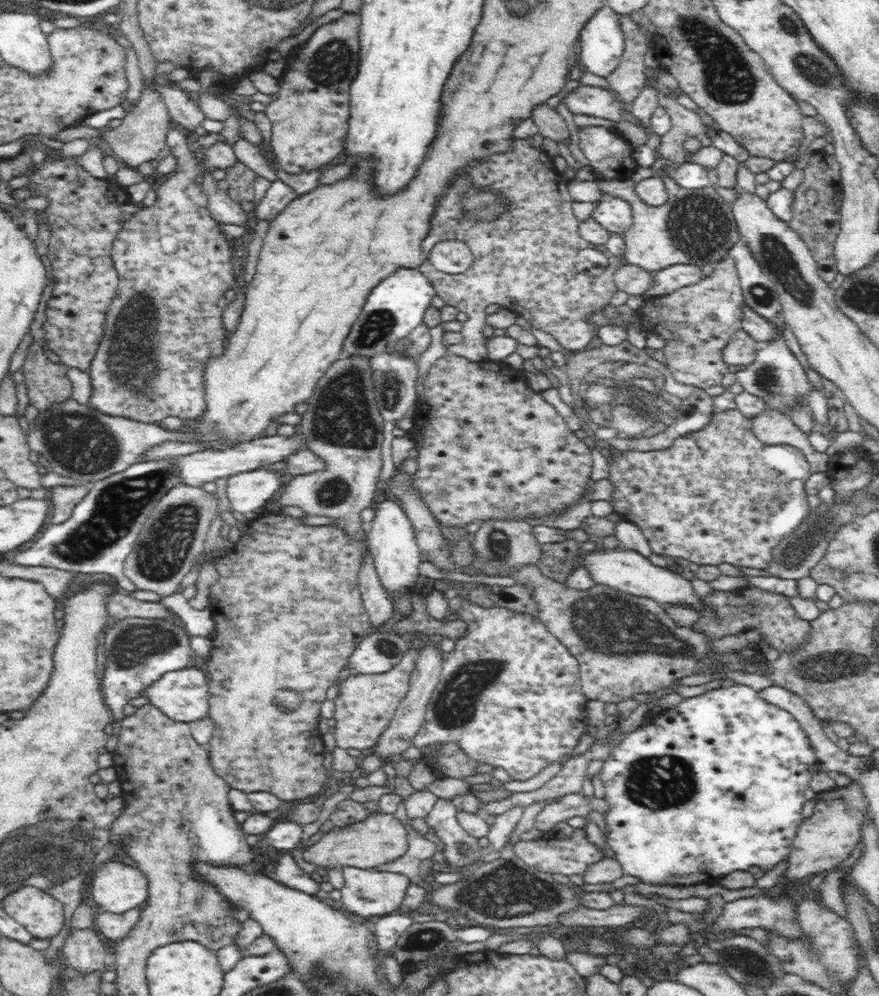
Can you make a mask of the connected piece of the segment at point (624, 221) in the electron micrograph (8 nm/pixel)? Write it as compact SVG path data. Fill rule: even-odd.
M608 196L594 206L591 216L611 233L623 235L632 226L634 213L626 199Z

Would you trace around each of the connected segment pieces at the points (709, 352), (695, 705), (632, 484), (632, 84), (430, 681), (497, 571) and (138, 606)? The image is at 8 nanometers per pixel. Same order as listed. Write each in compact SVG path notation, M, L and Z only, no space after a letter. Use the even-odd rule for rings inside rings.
M726 256L714 267L714 272L710 276L703 276L696 284L683 286L664 296L646 298L642 306L634 312L636 326L640 326L644 334L656 334L656 338L663 342L661 349L666 360L664 365L673 380L681 385L702 390L720 385L722 378L728 374L729 364L724 361L724 348L735 332L742 329L743 307L746 305L735 262Z
M737 683L730 687L704 691L698 696L685 698L675 707L662 708L648 722L626 734L610 748L599 775L604 785L604 801L610 806L608 812L603 814L606 842L614 852L615 861L622 867L622 874L638 878L640 882L650 886L696 886L702 882L713 884L730 872L746 871L750 866L771 870L789 855L792 841L802 822L802 806L807 801L806 789L812 776L818 772L821 772L821 767L815 746L795 715L783 707L766 702L754 688L746 684Z
M738 409L714 412L708 426L695 433L685 435L684 438L677 438L664 450L658 451L619 451L610 452L608 456L608 476L606 480L614 486L614 492L610 496L610 504L614 513L622 515L625 521L632 522L640 528L652 546L652 551L658 555L684 559L691 565L702 565L704 567L717 567L720 564L732 564L746 568L767 568L772 558L772 550L778 546L784 538L789 538L794 530L797 530L802 523L808 519L810 508L808 507L808 478L812 476L811 466L805 459L803 452L793 446L770 446L757 440L753 431L751 418L744 416Z
M619 15L619 23L625 37L625 50L619 65L607 81L621 100L631 105L647 82L644 76L647 67L643 58L651 43L629 15Z
M426 644L424 648L418 651L419 657L414 672L412 672L408 692L399 702L390 724L380 733L374 748L371 748L374 756L383 762L385 761L385 765L391 761L392 756L398 756L398 754L406 752L410 746L414 746L414 736L418 734L418 730L420 730L420 726L422 726L424 718L426 718L428 702L430 702L439 681L441 653L441 649L436 648L434 644Z
M524 519L482 520L472 544L478 554L476 564L472 565L476 565L478 569L484 569L485 574L491 574L491 576L511 576L511 572L514 572L513 568L538 563L542 557L545 557L545 552L541 551L540 544L532 533L532 528L533 526L527 524Z
M118 591L105 598L106 610L109 616L115 619L138 618L164 618L180 621L178 617L159 602L141 601Z

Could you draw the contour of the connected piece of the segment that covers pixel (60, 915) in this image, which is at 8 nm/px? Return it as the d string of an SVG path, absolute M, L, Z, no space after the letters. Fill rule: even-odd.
M38 887L19 888L7 894L1 902L1 908L26 927L34 938L52 938L66 924L62 903Z

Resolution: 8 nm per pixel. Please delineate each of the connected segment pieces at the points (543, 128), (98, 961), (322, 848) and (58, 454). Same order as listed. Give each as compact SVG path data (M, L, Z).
M546 103L538 104L538 106L532 108L530 115L542 136L557 143L564 142L568 145L568 140L570 140L569 130L566 123L564 123L564 118L560 116L556 108L552 108L550 104Z
M93 929L72 932L62 947L69 966L84 976L104 970L106 951L104 943Z
M376 812L362 822L328 830L321 835L315 845L308 846L302 852L302 858L312 864L312 854L318 854L318 860L324 858L324 864L318 864L320 870L344 870L344 868L373 869L400 858L408 850L408 829L392 814Z
M70 396L60 402L51 402L42 412L38 412L34 424L28 428L27 441L35 459L41 464L41 474L54 472L89 485L144 461L141 456L162 442L188 442L188 434L170 431L156 423L110 416Z

